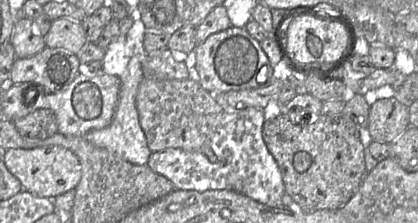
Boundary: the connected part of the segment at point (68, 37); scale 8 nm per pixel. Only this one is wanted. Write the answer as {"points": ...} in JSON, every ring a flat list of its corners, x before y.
{"points":[[67,18,52,20,43,38,46,47,65,49,74,54,88,43,81,22]]}

